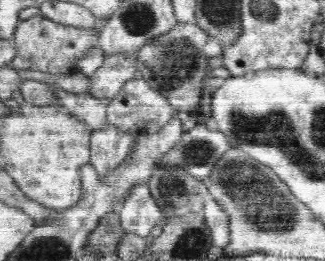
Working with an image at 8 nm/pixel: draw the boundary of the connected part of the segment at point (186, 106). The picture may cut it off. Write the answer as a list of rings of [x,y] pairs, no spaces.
[[[196,21],[178,22],[168,33],[153,38],[137,52],[139,73],[146,76],[152,88],[161,92],[173,112],[188,112],[190,109],[198,107],[202,89],[201,82],[210,76],[209,58],[204,52],[209,38],[208,32]]]

